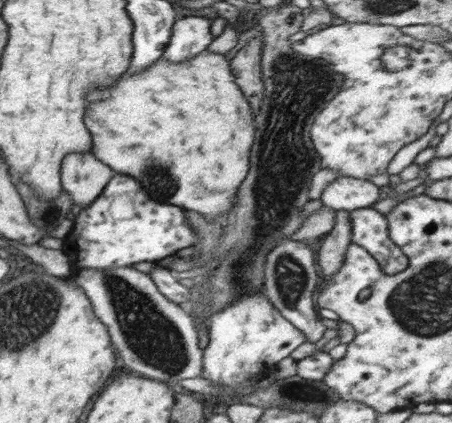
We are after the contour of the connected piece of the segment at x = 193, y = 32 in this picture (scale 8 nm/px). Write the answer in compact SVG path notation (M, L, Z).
M178 16L162 57L180 63L203 52L213 42L212 19L199 16Z

